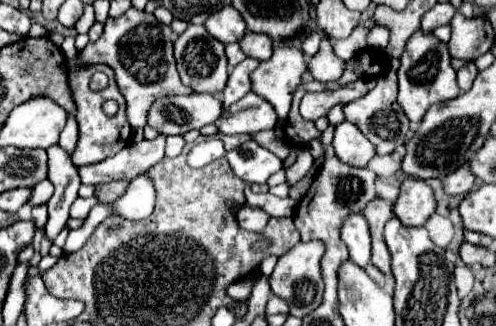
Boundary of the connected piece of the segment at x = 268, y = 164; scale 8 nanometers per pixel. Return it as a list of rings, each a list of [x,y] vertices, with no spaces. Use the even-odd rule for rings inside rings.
[[[253,139],[229,151],[227,161],[235,171],[235,175],[245,183],[265,183],[269,175],[273,175],[283,167],[279,157],[275,157],[265,147],[257,145]]]

